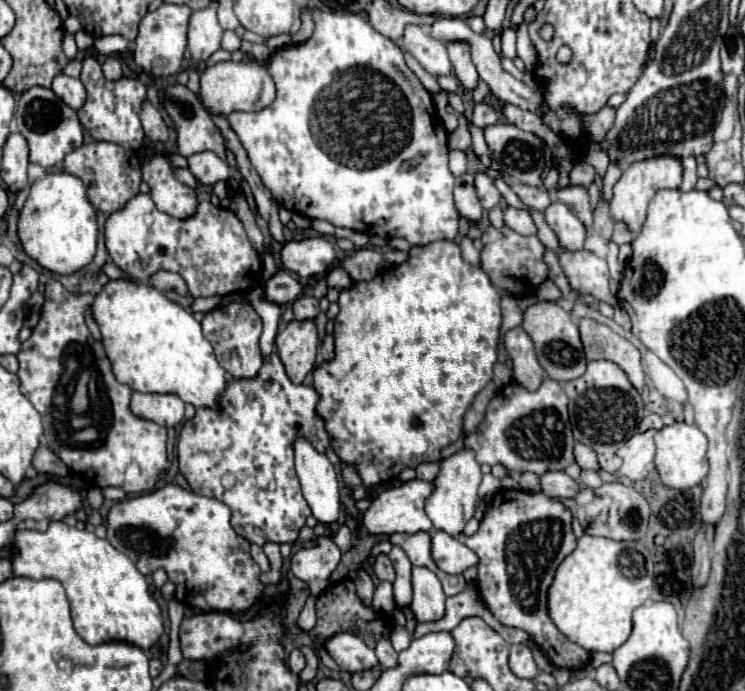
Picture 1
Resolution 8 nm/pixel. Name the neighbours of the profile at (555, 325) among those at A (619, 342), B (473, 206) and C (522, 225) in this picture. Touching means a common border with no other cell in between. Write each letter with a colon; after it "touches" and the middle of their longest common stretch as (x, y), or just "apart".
A: touches (581, 341)
B: apart
C: apart

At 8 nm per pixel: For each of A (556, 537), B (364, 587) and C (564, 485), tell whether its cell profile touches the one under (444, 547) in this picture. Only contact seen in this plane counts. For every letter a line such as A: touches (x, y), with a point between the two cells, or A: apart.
A: touches (470, 550)
B: apart
C: apart

